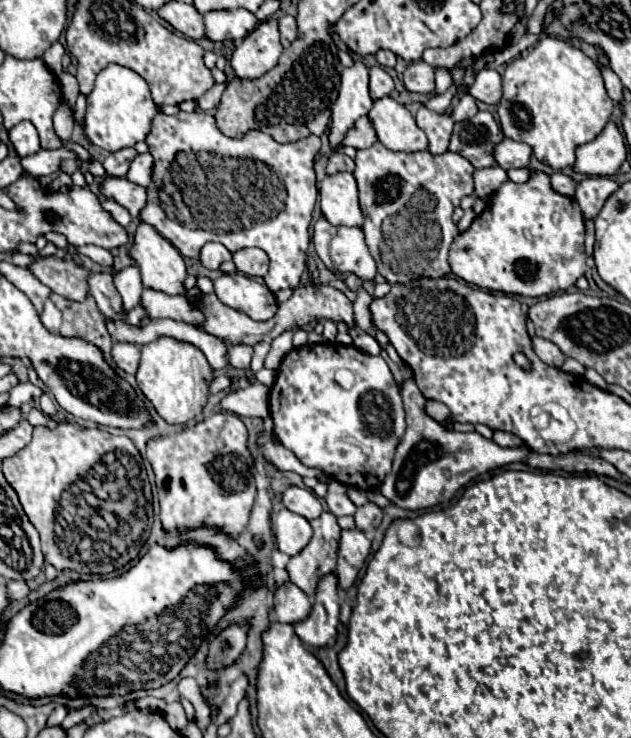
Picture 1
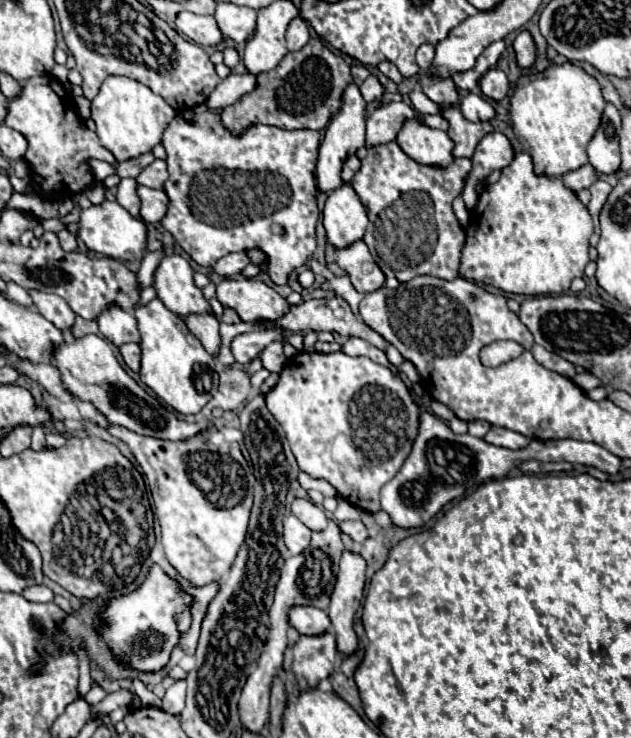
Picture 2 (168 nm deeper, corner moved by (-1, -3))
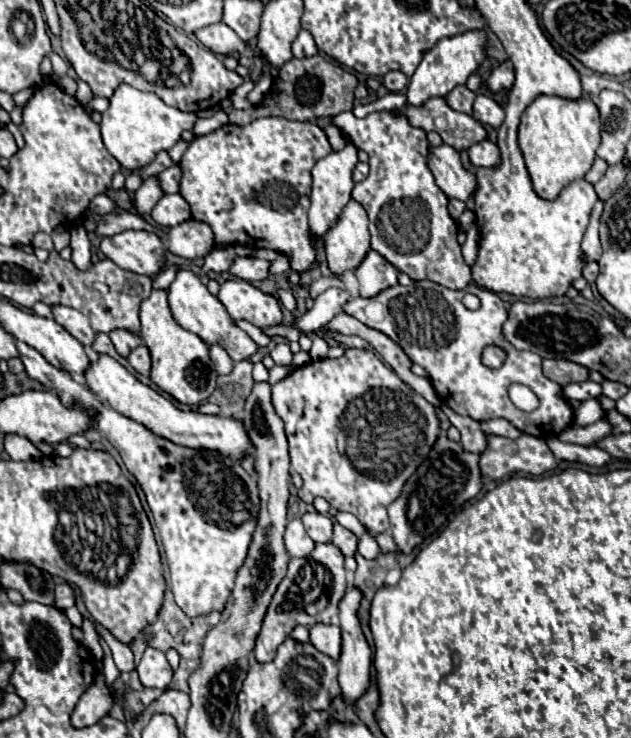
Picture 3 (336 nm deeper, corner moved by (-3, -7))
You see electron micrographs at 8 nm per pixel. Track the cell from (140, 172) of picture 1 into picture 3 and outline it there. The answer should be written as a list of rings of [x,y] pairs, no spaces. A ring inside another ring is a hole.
[[[174,164],[174,166],[166,168],[164,172],[160,172],[158,180],[160,180],[160,186],[162,186],[164,194],[176,194],[178,186],[180,186],[180,178],[182,178],[180,164]]]

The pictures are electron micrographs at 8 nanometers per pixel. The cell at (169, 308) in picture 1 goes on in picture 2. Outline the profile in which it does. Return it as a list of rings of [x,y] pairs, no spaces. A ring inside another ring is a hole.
[[[212,312],[204,314],[188,314],[180,316],[180,320],[186,322],[188,330],[202,342],[202,346],[216,356],[216,348],[220,346],[220,334],[218,334],[218,318]]]

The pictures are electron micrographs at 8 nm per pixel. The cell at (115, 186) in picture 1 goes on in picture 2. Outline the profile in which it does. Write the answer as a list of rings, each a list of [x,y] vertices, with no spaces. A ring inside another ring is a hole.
[[[138,186],[136,194],[142,202],[140,206],[140,218],[148,224],[160,222],[164,212],[166,212],[166,204],[168,204],[168,196],[164,190],[154,190],[154,188],[146,188],[146,186]]]

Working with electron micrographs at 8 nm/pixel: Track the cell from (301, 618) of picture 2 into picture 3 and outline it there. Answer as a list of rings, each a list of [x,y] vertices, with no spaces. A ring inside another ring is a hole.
[[[316,624],[310,628],[310,642],[324,654],[328,654],[332,660],[338,662],[340,650],[342,650],[342,638],[340,628],[334,624]]]

